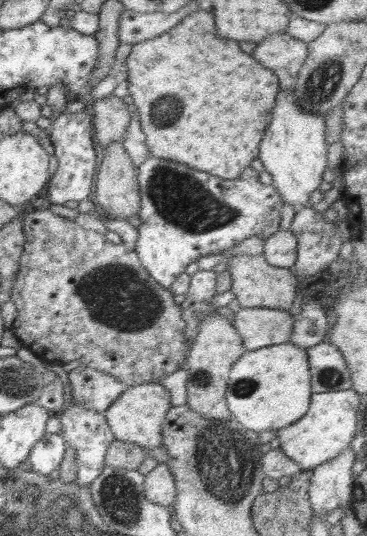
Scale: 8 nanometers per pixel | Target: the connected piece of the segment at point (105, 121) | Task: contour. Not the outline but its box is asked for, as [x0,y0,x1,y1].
[88,94,130,149]

